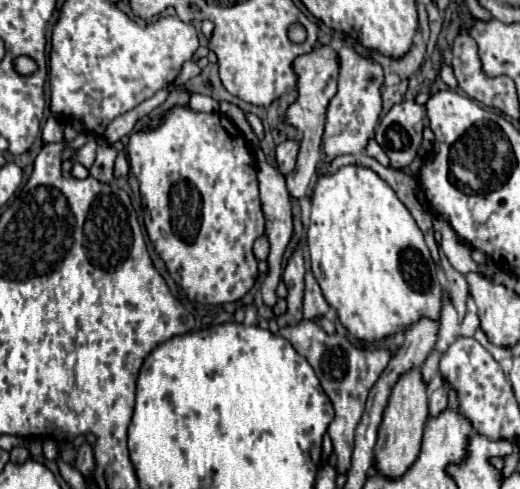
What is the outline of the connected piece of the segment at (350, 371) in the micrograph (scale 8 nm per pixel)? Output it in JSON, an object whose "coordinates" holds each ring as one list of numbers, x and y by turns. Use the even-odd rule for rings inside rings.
{"coordinates":[[302,321,294,327,282,327,280,335,292,343,292,347,308,359,312,365,316,377,320,379,320,385,324,387,326,395,330,397,334,405,334,419,328,427,328,435,332,439,334,451,338,455,338,473,346,473,350,467,352,447,354,447,354,431,356,425,364,413,364,403,368,397,368,391,376,383,376,379,382,375,384,367,390,361,390,351,386,349,364,349,350,343,346,337,340,335,328,335,316,321]]}

